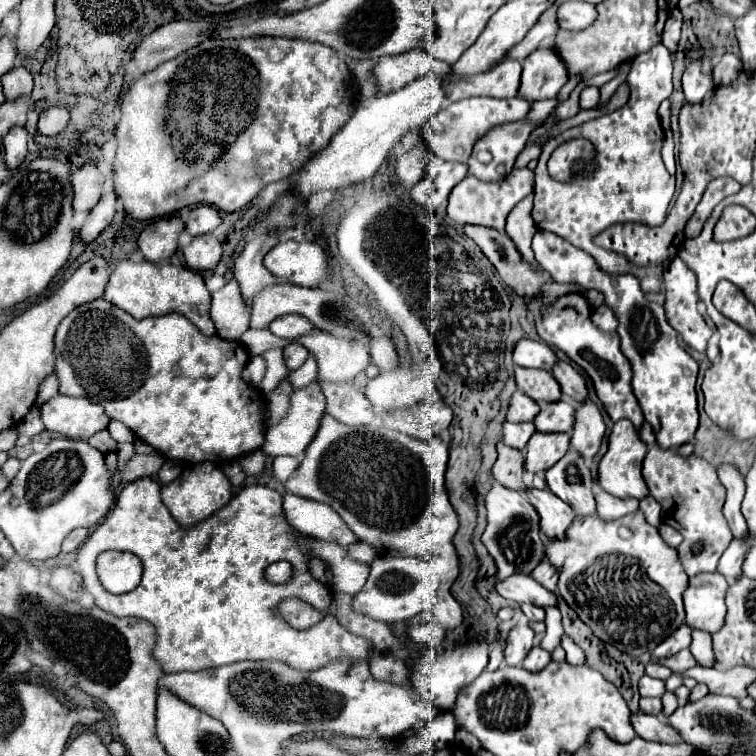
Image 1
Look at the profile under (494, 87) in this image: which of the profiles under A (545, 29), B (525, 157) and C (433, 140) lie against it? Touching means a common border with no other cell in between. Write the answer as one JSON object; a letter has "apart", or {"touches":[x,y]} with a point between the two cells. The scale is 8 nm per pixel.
{"A":{"touches":[515,58]},"B":"apart","C":{"touches":[482,95]}}

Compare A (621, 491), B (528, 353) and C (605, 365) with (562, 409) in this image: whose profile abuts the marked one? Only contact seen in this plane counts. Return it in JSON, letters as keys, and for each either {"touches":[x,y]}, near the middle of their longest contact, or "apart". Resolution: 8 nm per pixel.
{"A":"apart","B":"apart","C":"apart"}

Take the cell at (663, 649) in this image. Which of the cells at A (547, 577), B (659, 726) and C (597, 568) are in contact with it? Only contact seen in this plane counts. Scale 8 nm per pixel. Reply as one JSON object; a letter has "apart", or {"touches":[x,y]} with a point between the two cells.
{"A":"apart","B":"apart","C":{"touches":[667,637]}}

